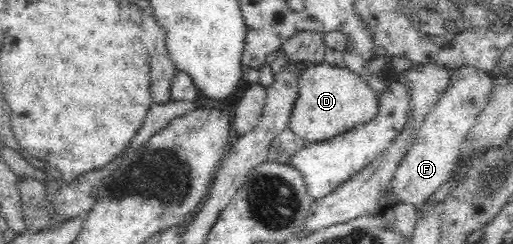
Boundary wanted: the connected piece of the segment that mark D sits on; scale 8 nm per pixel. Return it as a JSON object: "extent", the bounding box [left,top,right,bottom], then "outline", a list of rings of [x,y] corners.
{"extent":[288,63,378,142],"outline":[[[309,63],[302,69],[297,79],[298,94],[293,102],[288,121],[288,128],[306,142],[320,142],[349,131],[354,125],[367,123],[377,113],[378,94],[358,75],[349,69],[340,69],[327,63]]]}

